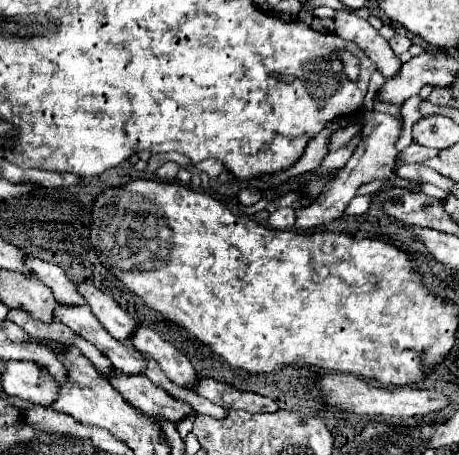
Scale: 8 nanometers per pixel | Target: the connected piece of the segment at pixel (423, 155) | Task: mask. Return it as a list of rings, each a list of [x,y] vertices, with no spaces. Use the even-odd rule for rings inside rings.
[[[412,143],[408,149],[402,151],[402,159],[404,159],[404,163],[422,163],[422,161],[426,161],[438,153],[440,153],[438,149],[430,149],[430,147]]]

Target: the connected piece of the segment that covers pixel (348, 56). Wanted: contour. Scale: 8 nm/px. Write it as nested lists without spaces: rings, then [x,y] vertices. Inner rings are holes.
[[[340,51],[340,57],[342,57],[342,61],[344,61],[344,71],[346,71],[346,75],[348,75],[350,79],[356,79],[356,77],[358,77],[358,71],[360,71],[358,59],[356,59],[352,53],[348,53],[348,51]]]

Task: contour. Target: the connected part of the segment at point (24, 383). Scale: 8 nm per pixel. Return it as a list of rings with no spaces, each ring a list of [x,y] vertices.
[[[8,361],[2,373],[2,385],[6,395],[34,405],[52,407],[52,403],[58,401],[58,383],[30,361]]]

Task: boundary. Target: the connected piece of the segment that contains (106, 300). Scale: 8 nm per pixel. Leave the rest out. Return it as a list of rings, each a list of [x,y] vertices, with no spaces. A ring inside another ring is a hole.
[[[78,283],[78,291],[88,301],[92,313],[102,321],[102,325],[114,339],[118,341],[130,339],[130,333],[134,333],[136,329],[136,321],[126,311],[122,311],[110,295],[98,291],[88,283]]]

